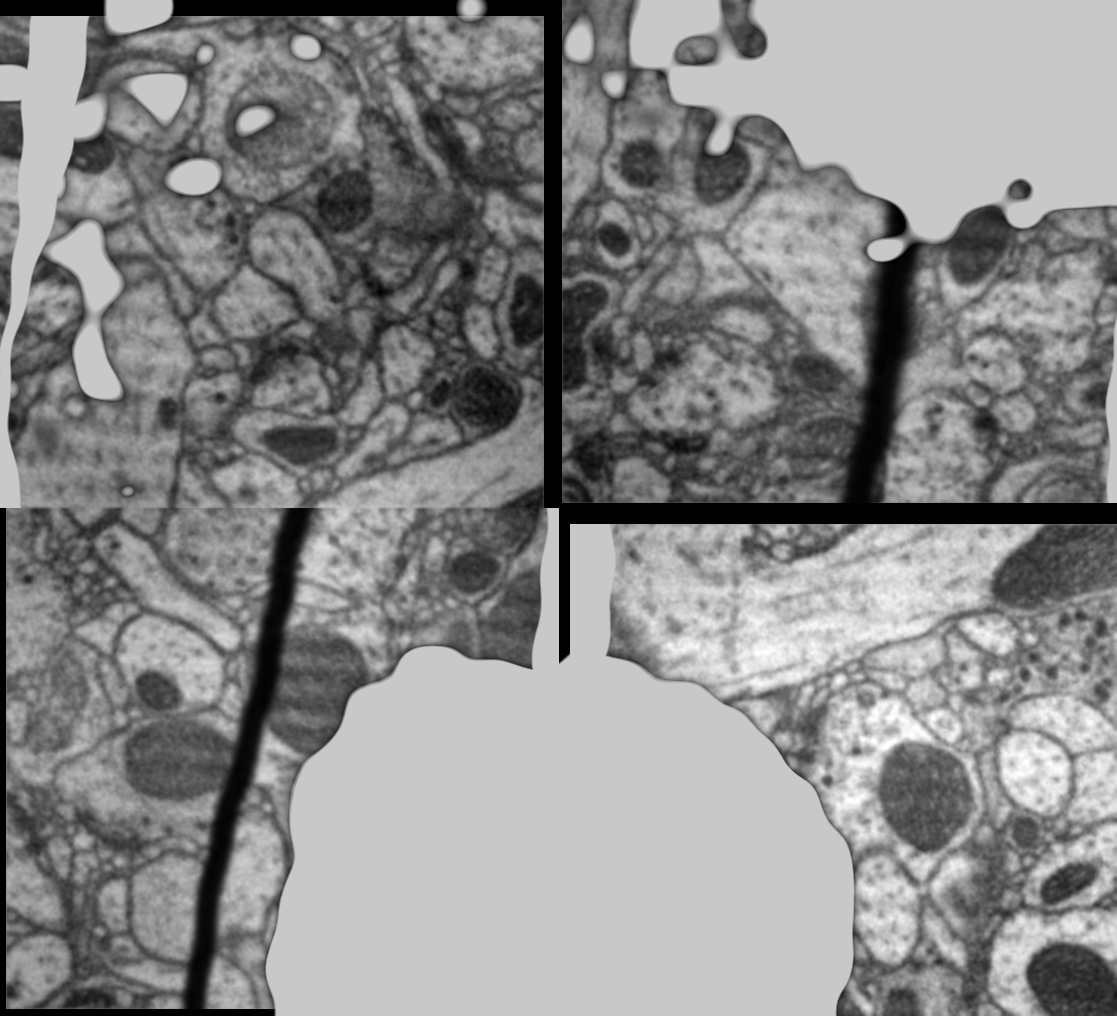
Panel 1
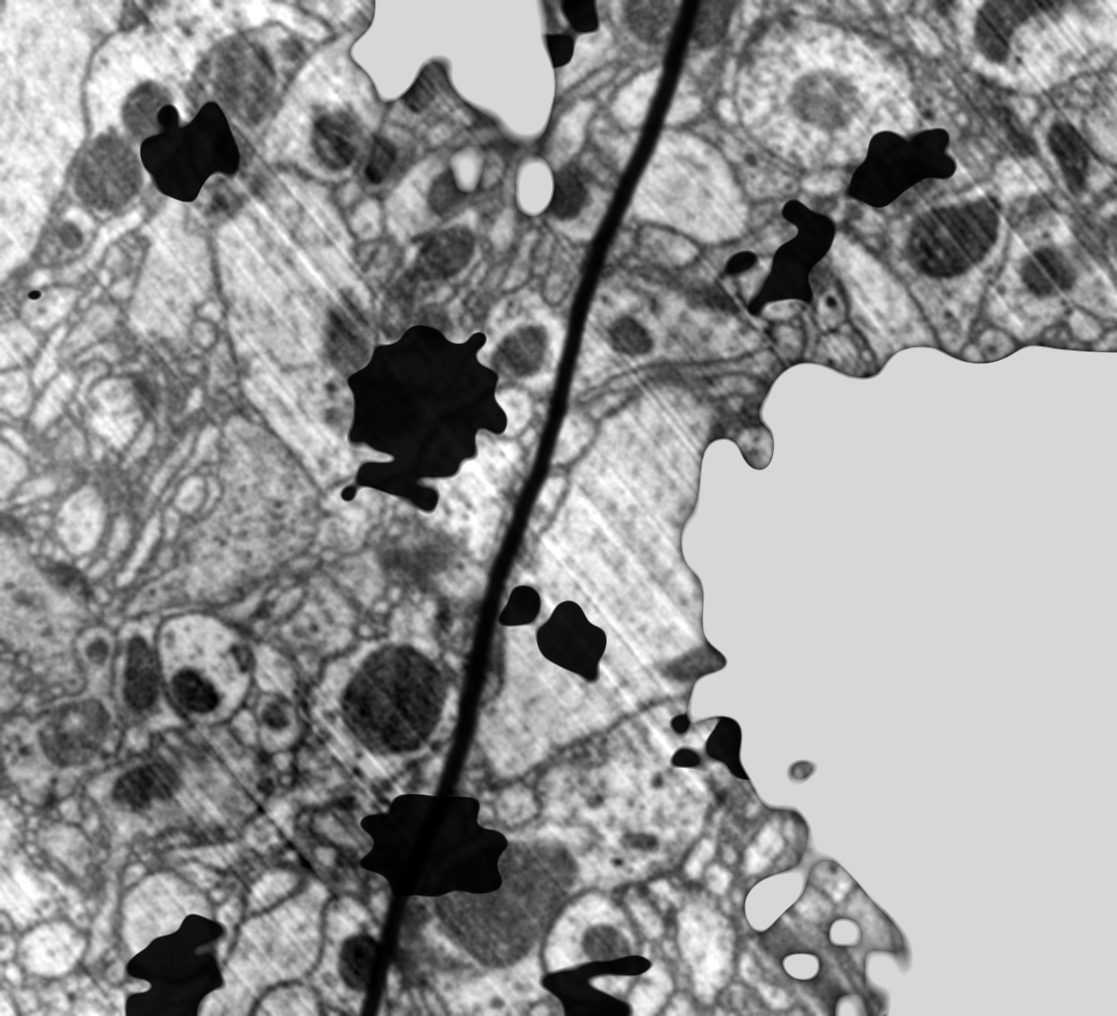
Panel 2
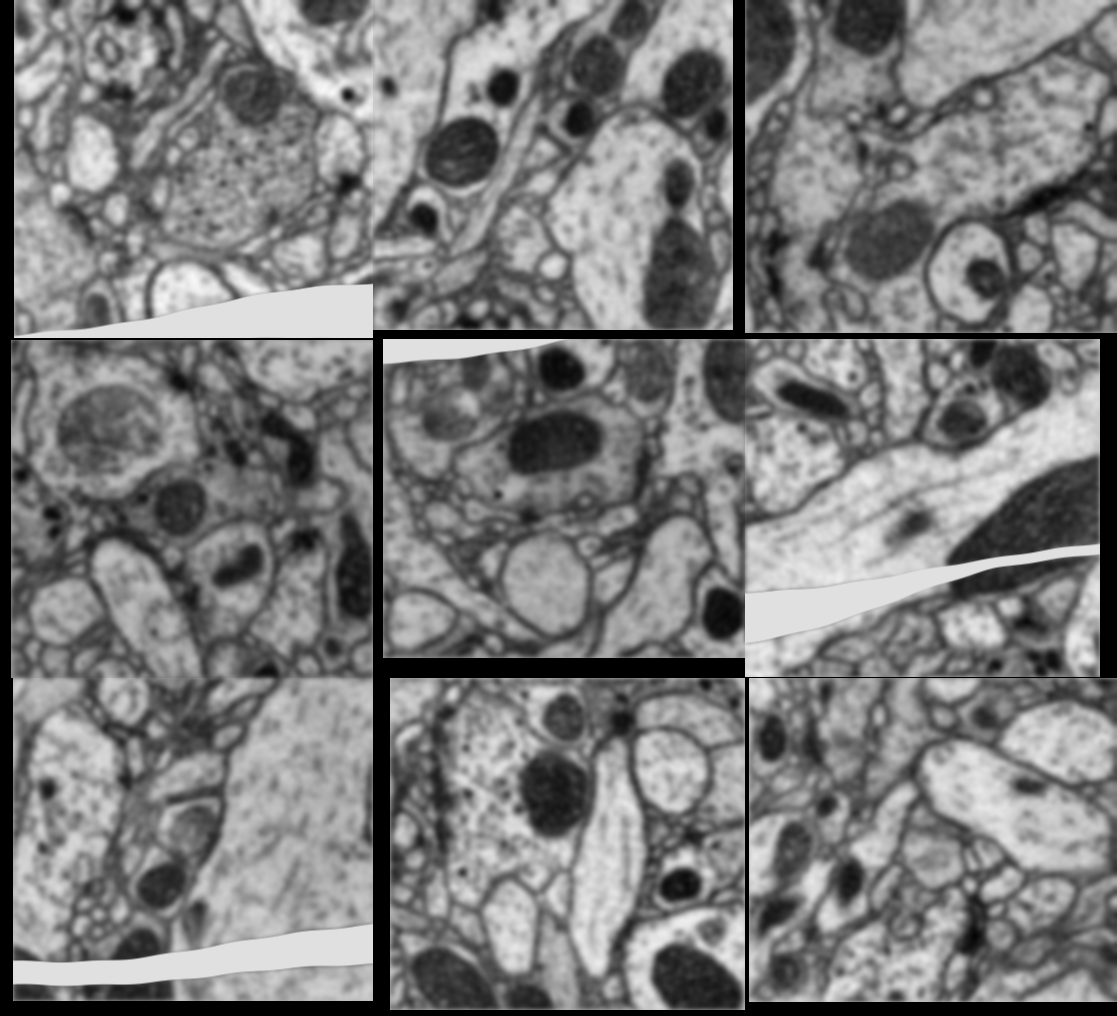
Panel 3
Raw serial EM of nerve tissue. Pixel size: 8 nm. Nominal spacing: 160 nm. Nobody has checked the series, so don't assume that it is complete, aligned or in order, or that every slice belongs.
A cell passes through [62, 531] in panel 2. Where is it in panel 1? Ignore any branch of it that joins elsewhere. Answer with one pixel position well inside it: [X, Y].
[642, 491]

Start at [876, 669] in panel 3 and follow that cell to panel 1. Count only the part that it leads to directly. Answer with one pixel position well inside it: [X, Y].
[925, 693]

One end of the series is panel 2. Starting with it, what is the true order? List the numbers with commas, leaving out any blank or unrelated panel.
2, 3, 1

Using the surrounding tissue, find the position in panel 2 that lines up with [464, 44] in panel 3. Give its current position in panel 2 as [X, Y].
[108, 58]

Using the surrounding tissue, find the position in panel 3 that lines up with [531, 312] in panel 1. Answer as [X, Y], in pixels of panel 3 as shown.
[350, 620]

